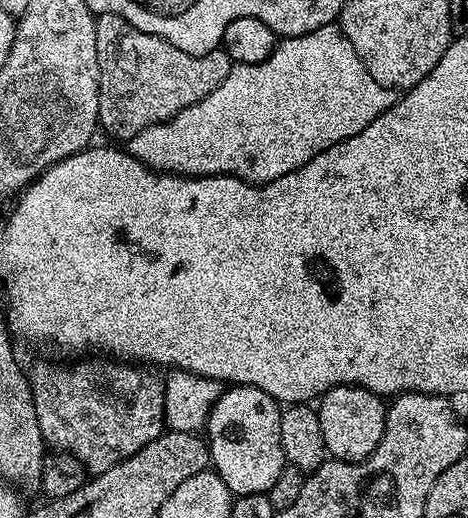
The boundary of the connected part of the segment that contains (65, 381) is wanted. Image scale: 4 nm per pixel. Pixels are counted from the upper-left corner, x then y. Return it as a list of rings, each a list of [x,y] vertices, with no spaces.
[[[37,367],[31,371],[35,417],[39,417],[46,444],[79,457],[86,472],[100,473],[159,438],[166,430],[166,384],[148,375],[148,370],[137,370],[141,371],[111,372],[109,387],[113,391],[97,391],[93,367]]]

